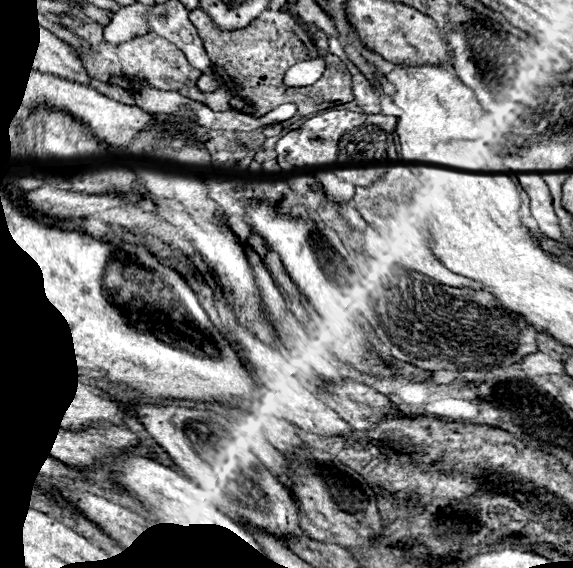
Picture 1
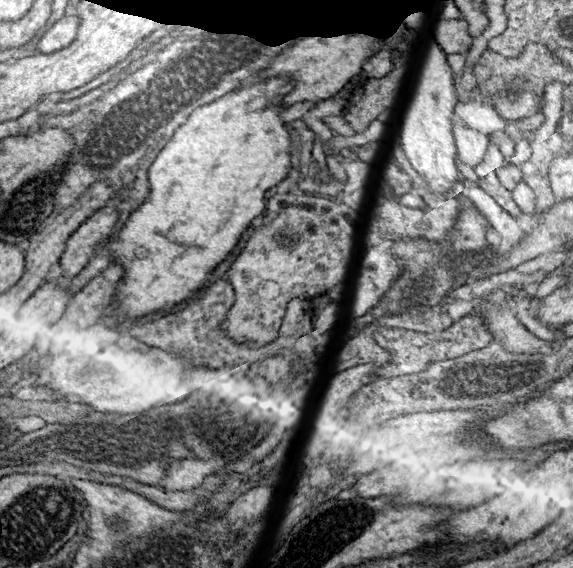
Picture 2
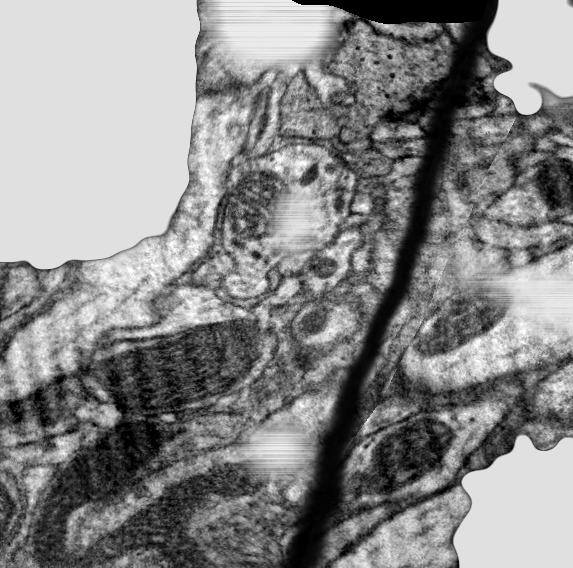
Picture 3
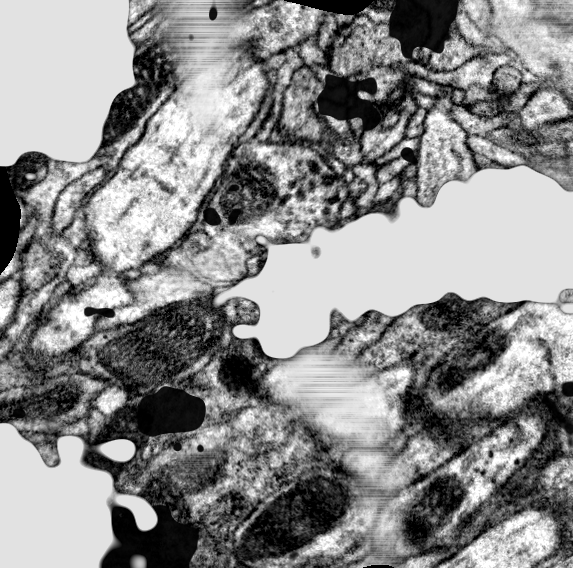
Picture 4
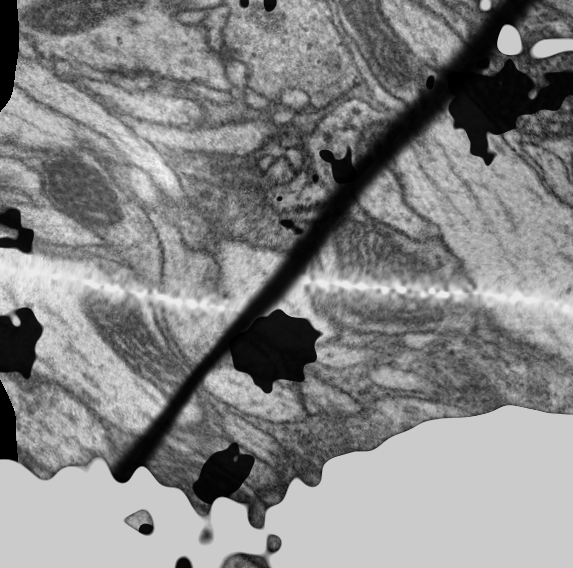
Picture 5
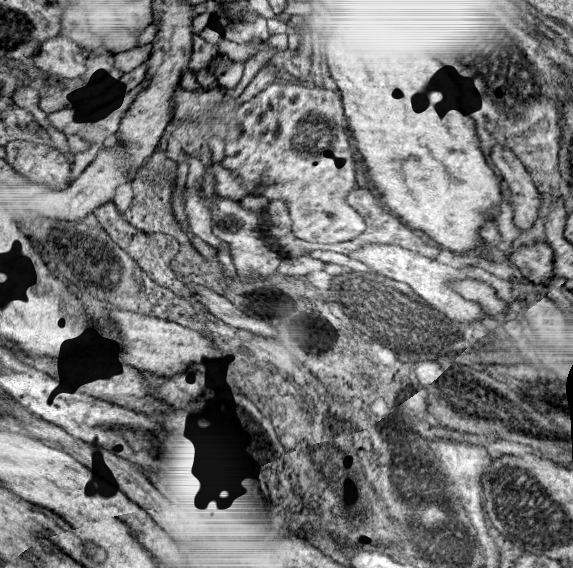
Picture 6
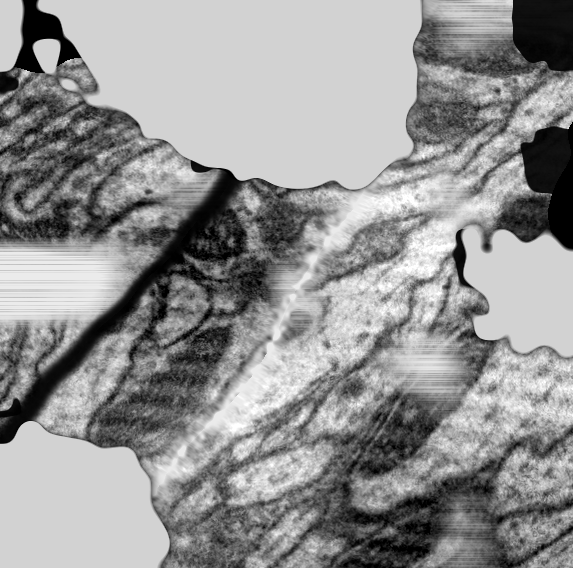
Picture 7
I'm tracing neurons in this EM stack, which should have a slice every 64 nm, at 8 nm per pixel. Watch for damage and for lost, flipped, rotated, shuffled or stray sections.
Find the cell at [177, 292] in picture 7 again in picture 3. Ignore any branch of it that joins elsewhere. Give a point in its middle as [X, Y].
[196, 306]

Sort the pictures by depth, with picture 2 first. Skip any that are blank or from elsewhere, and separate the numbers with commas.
2, 6, 4, 3, 1, 5, 7

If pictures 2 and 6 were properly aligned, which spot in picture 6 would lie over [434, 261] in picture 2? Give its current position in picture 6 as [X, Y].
[158, 156]

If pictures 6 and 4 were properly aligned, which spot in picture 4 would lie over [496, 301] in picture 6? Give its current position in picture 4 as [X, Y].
[75, 310]

